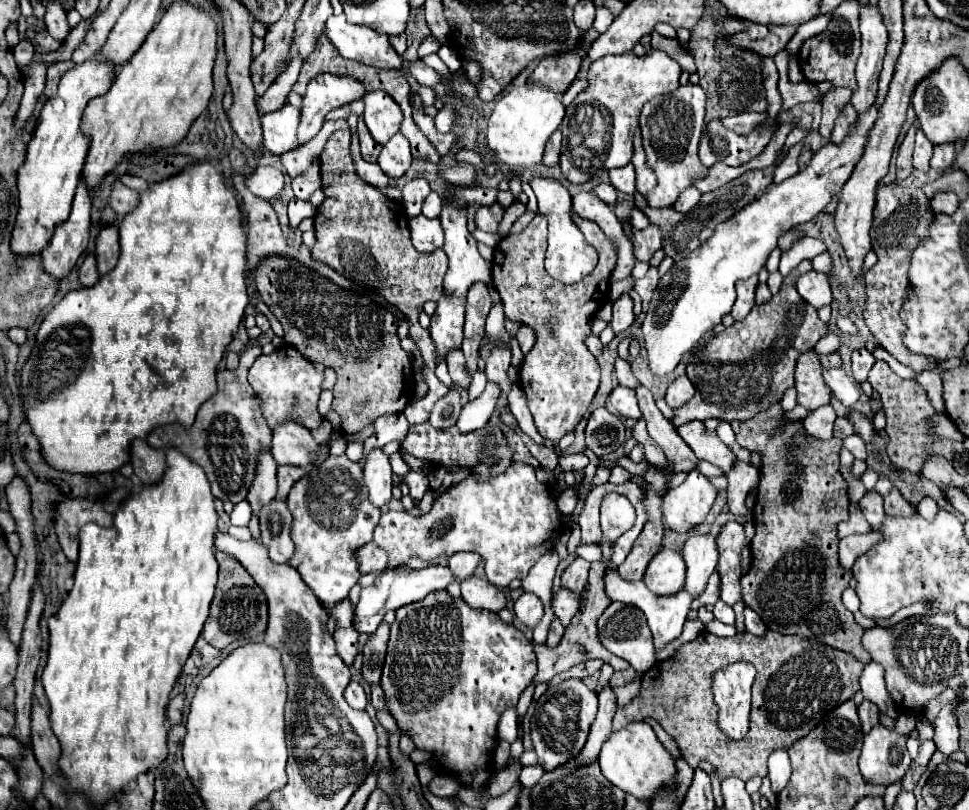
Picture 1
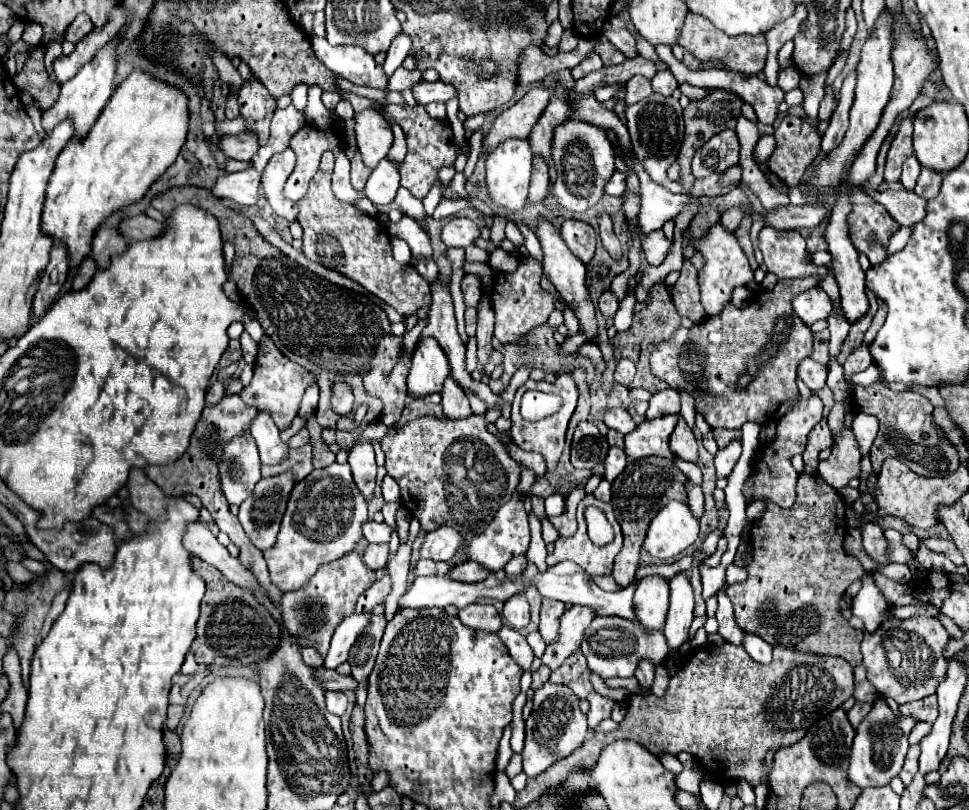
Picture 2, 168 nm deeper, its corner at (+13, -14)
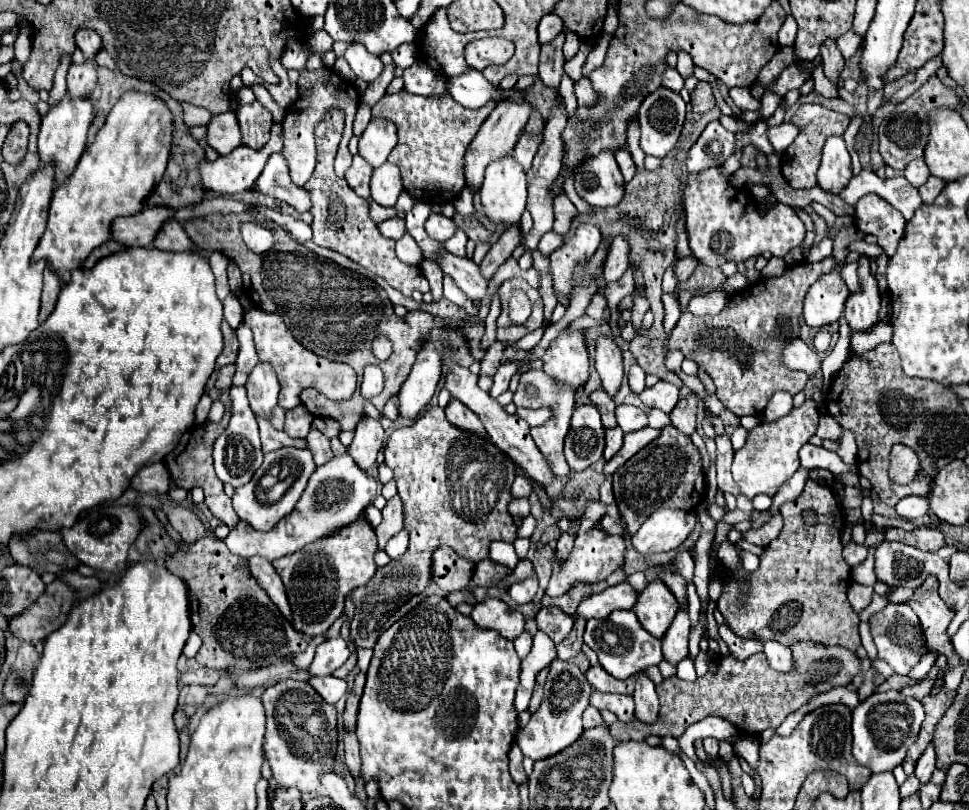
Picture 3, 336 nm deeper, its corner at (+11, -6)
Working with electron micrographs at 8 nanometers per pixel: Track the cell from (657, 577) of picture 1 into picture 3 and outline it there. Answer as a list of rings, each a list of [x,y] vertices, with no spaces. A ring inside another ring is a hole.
[[[652,580],[644,592],[640,592],[638,602],[634,606],[634,614],[638,616],[644,630],[652,636],[662,638],[670,628],[674,616],[678,612],[678,602],[674,594],[668,592],[666,584],[660,580]]]

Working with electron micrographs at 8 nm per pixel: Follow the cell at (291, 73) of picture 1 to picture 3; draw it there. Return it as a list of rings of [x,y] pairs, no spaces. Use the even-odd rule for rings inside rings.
[[[182,102],[182,112],[184,112],[184,124],[188,124],[188,126],[198,126],[198,124],[204,126],[212,118],[208,110],[188,104],[188,102]]]

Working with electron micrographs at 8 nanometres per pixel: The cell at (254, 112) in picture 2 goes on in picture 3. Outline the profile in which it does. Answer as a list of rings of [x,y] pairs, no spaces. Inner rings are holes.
[[[240,106],[236,112],[240,132],[242,132],[242,146],[260,150],[266,146],[272,128],[272,114],[266,108],[258,106]]]

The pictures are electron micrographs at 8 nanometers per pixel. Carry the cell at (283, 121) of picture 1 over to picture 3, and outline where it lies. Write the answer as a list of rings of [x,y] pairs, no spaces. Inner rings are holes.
[[[224,112],[218,116],[212,116],[206,124],[206,142],[212,146],[220,156],[230,154],[234,148],[240,146],[240,132],[234,112]]]

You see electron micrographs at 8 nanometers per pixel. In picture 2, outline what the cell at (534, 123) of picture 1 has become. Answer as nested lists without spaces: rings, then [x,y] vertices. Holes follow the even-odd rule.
[[[508,138],[486,156],[486,186],[498,206],[518,210],[526,204],[532,170],[532,148],[528,138]]]

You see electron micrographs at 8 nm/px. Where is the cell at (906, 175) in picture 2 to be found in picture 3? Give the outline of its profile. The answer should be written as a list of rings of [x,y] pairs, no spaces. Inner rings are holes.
[[[914,160],[914,162],[910,162],[910,164],[906,166],[904,176],[908,178],[908,182],[910,182],[912,186],[920,188],[920,186],[926,182],[926,178],[930,176],[930,170],[928,170],[928,166],[924,164],[924,160]]]

